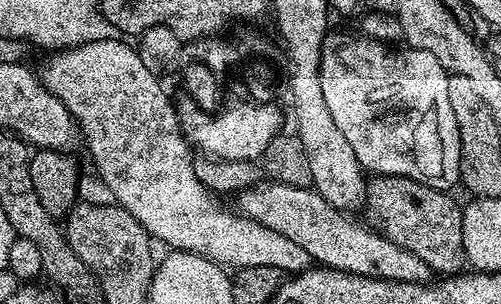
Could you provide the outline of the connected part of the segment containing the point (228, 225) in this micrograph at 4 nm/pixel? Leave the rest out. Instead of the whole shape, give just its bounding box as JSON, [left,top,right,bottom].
[39,40,314,276]

